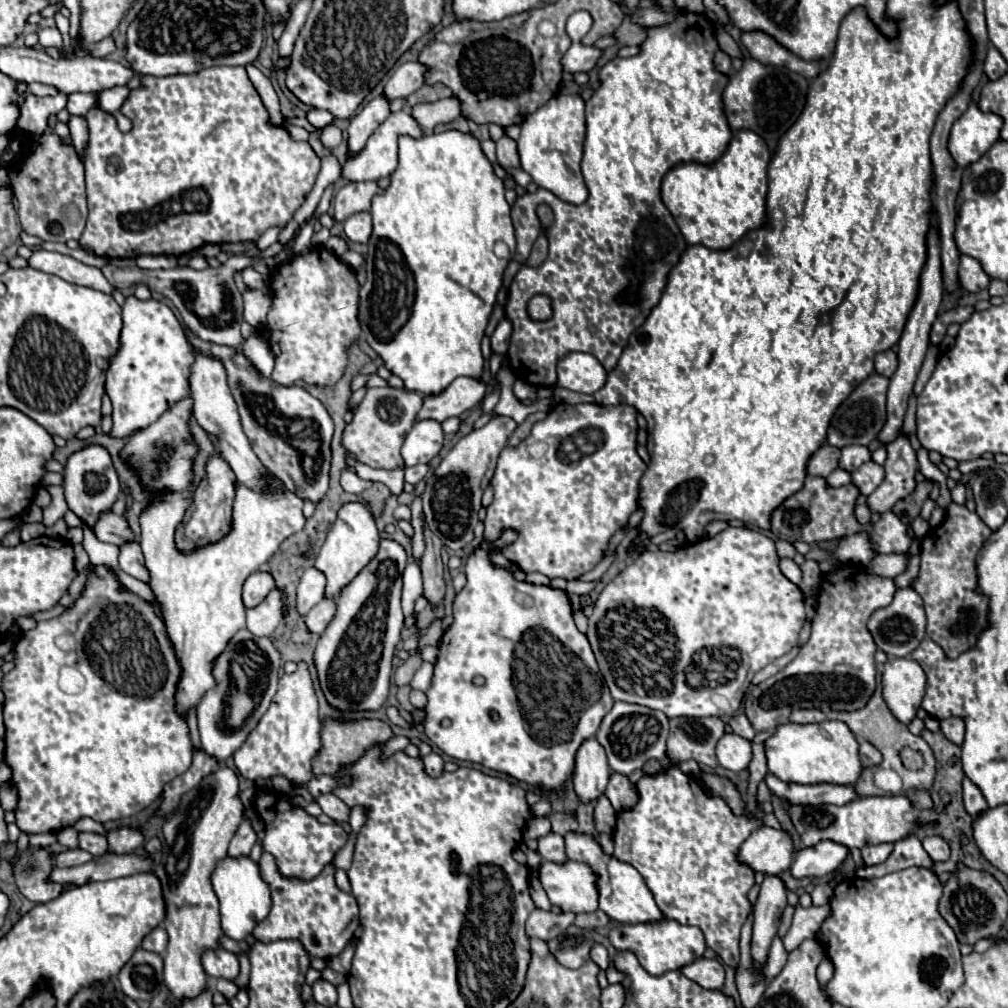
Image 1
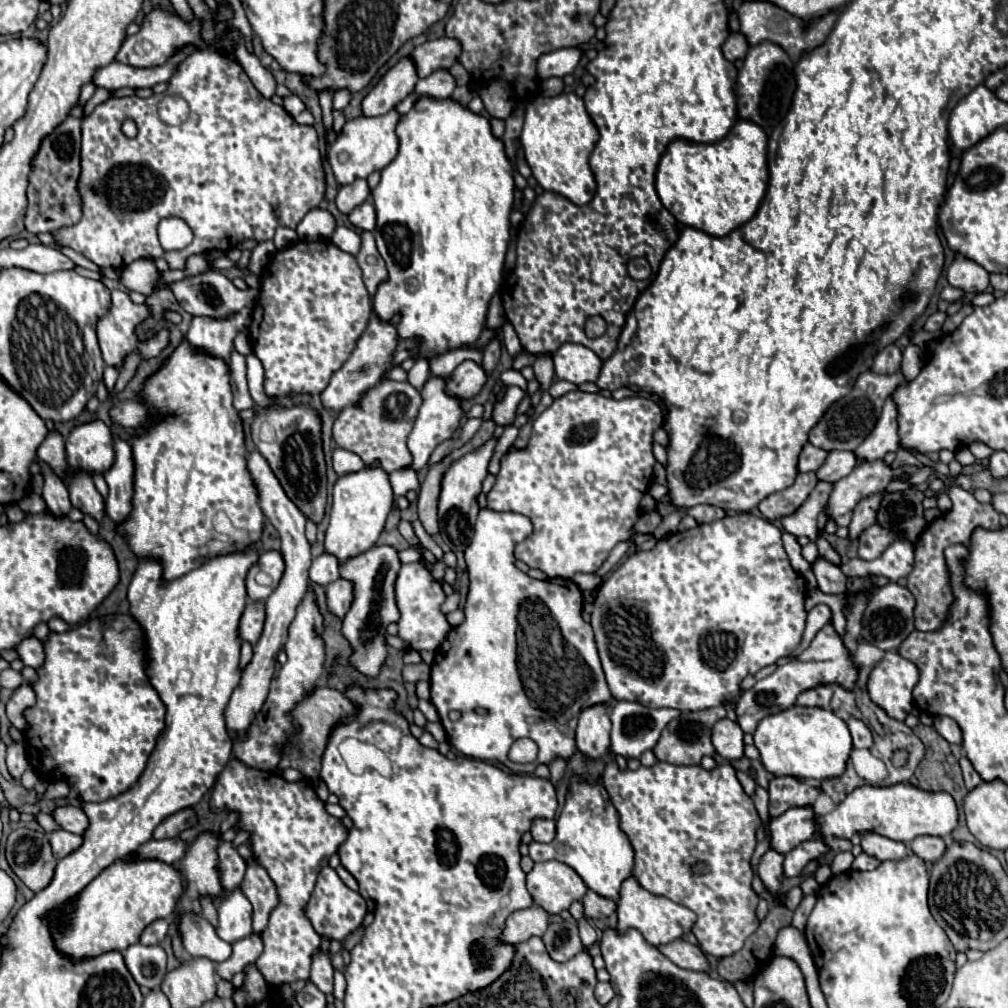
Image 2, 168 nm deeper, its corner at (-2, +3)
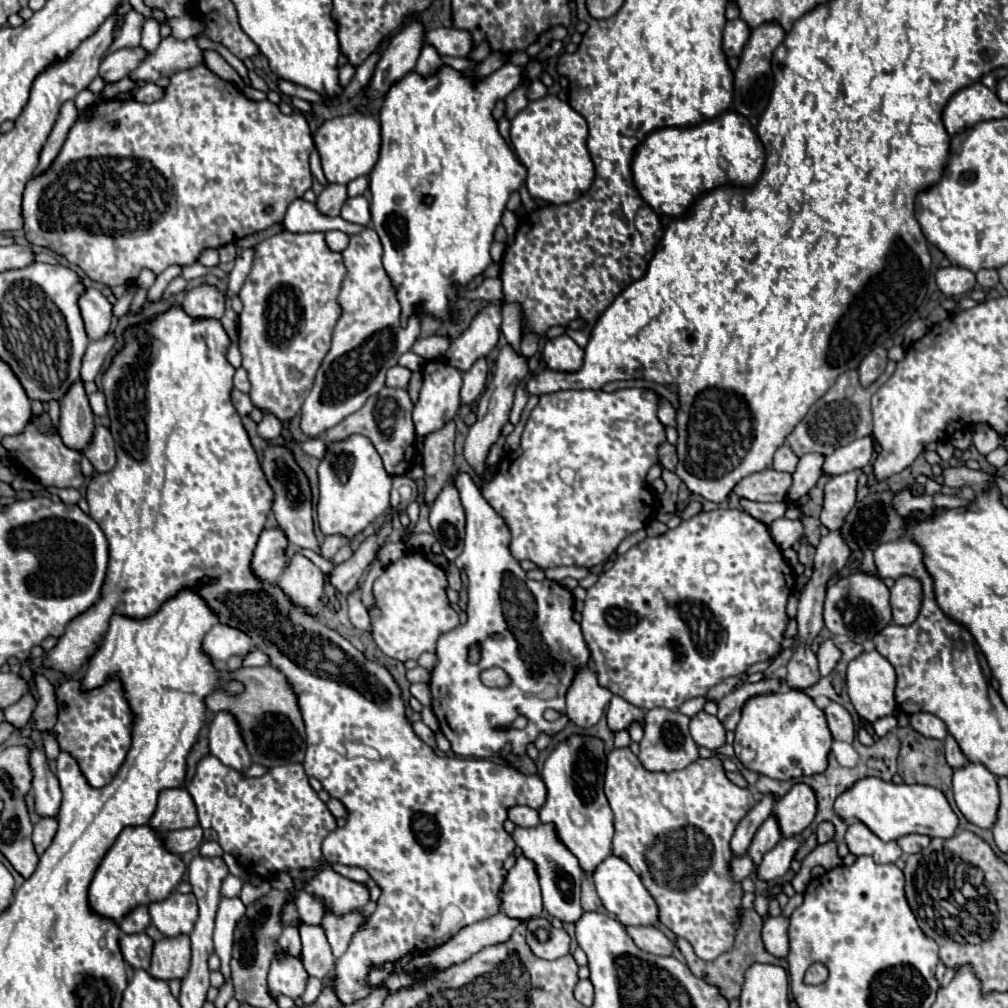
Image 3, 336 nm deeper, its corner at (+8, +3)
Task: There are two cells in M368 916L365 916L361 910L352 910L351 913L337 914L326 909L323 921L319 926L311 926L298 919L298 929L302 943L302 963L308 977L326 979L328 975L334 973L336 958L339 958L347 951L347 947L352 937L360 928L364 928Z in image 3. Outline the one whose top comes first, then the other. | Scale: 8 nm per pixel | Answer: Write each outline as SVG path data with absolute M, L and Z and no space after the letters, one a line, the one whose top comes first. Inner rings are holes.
M326 909L321 926L327 936L327 941L332 948L332 954L339 958L347 951L352 937L360 928L364 928L368 916L361 910L352 910L351 913L337 914Z
M298 919L297 925L302 943L302 963L308 977L326 979L334 973L336 958L327 941L323 926L311 926Z

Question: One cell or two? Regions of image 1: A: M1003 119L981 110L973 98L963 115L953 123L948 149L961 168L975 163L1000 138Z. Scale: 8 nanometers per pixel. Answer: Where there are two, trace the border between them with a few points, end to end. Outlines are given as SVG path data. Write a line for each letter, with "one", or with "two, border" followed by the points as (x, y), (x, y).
A: one

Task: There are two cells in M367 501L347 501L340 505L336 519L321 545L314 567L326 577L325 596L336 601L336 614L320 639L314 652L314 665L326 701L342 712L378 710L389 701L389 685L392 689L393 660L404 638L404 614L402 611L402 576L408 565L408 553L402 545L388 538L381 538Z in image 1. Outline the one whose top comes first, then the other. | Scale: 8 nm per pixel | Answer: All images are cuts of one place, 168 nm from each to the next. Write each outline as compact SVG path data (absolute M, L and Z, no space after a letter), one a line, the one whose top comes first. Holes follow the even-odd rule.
M347 501L340 505L336 513L336 519L327 532L327 539L321 545L314 567L323 572L326 577L325 596L334 598L339 594L347 582L352 581L356 573L359 573L372 557L375 557L379 550L380 532L375 523L375 517L371 512L367 501Z
M382 538L379 550L367 565L347 582L336 601L336 614L314 652L314 665L326 701L342 712L378 710L389 701L392 689L393 660L404 638L402 576L408 553L392 539Z

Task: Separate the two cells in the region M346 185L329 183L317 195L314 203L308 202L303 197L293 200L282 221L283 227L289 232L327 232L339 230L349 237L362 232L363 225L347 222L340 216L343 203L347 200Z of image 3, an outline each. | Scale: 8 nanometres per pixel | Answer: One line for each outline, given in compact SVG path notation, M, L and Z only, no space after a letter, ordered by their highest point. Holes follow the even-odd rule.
M329 183L322 192L317 195L314 204L324 216L339 216L343 203L347 200L346 185Z
M303 197L296 198L289 204L282 224L284 229L293 233L339 230L351 237L352 234L359 234L364 230L363 225L347 222L340 215L324 216L314 203L308 202Z

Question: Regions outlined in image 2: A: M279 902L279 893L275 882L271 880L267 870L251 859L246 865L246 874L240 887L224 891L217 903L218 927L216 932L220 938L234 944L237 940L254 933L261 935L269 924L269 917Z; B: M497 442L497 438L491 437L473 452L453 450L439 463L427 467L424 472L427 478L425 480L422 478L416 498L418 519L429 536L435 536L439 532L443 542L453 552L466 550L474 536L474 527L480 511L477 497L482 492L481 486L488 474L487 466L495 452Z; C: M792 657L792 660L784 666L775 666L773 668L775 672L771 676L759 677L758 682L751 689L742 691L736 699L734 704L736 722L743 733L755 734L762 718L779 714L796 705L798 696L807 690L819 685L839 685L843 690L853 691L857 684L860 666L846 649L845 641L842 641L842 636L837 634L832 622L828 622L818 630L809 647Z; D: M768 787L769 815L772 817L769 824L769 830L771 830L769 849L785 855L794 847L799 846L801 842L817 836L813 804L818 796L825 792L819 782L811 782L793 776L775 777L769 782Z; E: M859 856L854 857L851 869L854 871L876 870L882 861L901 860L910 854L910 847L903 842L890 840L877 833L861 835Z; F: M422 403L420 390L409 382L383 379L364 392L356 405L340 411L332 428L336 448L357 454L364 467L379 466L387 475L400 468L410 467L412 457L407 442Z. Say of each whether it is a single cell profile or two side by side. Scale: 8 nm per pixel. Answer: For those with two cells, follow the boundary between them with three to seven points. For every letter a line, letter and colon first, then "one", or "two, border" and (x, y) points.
A: two, border (240, 886), (242, 892), (252, 905), (251, 929), (253, 932)
B: two, border (464, 454), (455, 459), (442, 474), (437, 499), (438, 531)
C: one
D: two, border (812, 807), (808, 805), (791, 807), (772, 817)
E: two, border (860, 851), (864, 851), (881, 861)
F: one

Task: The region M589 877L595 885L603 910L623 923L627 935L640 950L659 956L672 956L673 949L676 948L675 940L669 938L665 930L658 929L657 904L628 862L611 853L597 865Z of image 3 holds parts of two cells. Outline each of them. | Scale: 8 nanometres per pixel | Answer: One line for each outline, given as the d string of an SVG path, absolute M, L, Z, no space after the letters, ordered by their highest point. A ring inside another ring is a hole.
M611 853L597 865L589 877L595 885L603 910L610 916L616 917L616 920L620 920L624 926L657 926L659 924L655 900L643 886L641 878L633 871L628 862L623 861L623 858L618 858Z
M624 926L632 942L645 952L659 956L672 956L676 948L675 940L668 937L665 930L657 926Z

